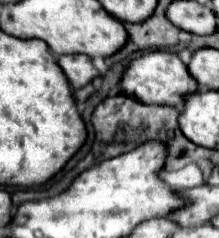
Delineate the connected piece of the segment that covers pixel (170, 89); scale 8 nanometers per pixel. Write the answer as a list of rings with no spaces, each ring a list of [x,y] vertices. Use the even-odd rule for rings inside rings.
[[[150,52],[138,58],[136,62],[130,64],[120,84],[126,96],[132,96],[142,104],[160,104],[160,106],[176,106],[176,108],[184,106],[184,96],[188,96],[188,92],[198,90],[198,84],[196,80],[192,80],[188,66],[178,58],[176,52]]]

